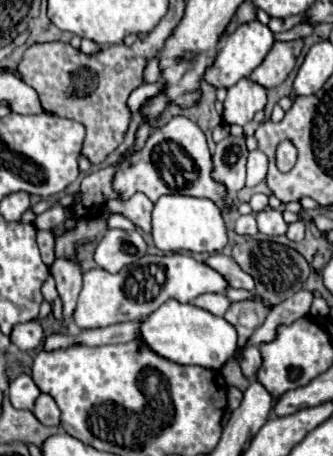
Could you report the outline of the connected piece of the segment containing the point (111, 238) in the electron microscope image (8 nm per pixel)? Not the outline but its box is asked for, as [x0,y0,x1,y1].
[94,229,146,273]

